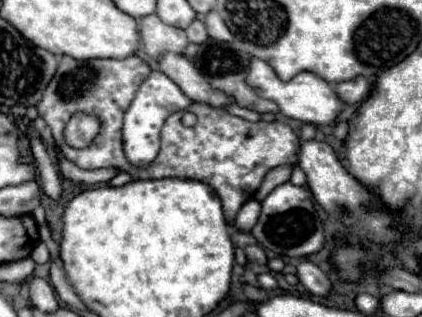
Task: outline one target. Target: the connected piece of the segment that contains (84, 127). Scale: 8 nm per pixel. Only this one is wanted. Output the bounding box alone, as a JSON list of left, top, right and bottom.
[65,113,101,149]

